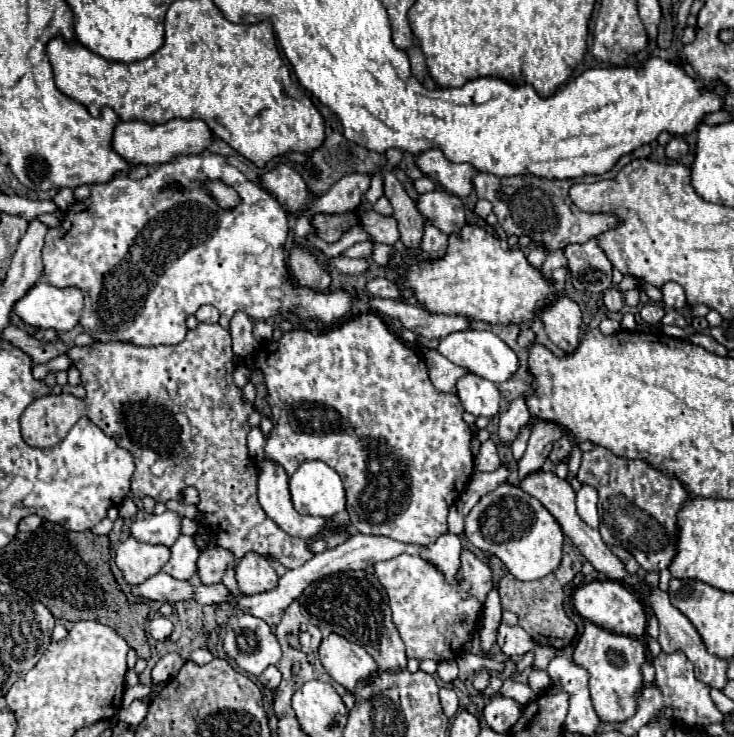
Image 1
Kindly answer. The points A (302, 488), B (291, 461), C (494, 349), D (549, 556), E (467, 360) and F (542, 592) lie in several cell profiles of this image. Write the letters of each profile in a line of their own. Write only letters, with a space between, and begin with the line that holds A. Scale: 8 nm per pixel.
A
B
C E
D
F

